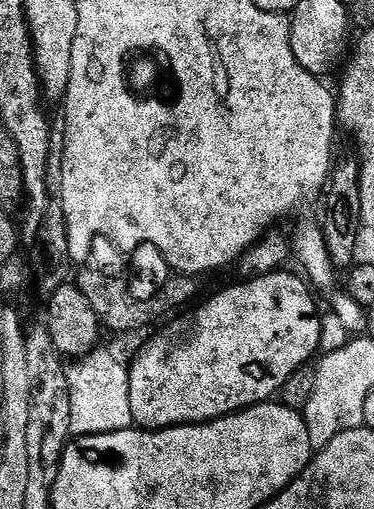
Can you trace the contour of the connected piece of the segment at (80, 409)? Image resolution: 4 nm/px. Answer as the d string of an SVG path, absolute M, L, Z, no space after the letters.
M95 349L71 362L66 376L70 386L70 430L75 436L124 431L134 423L130 400L130 372L125 362L122 364L116 356Z

